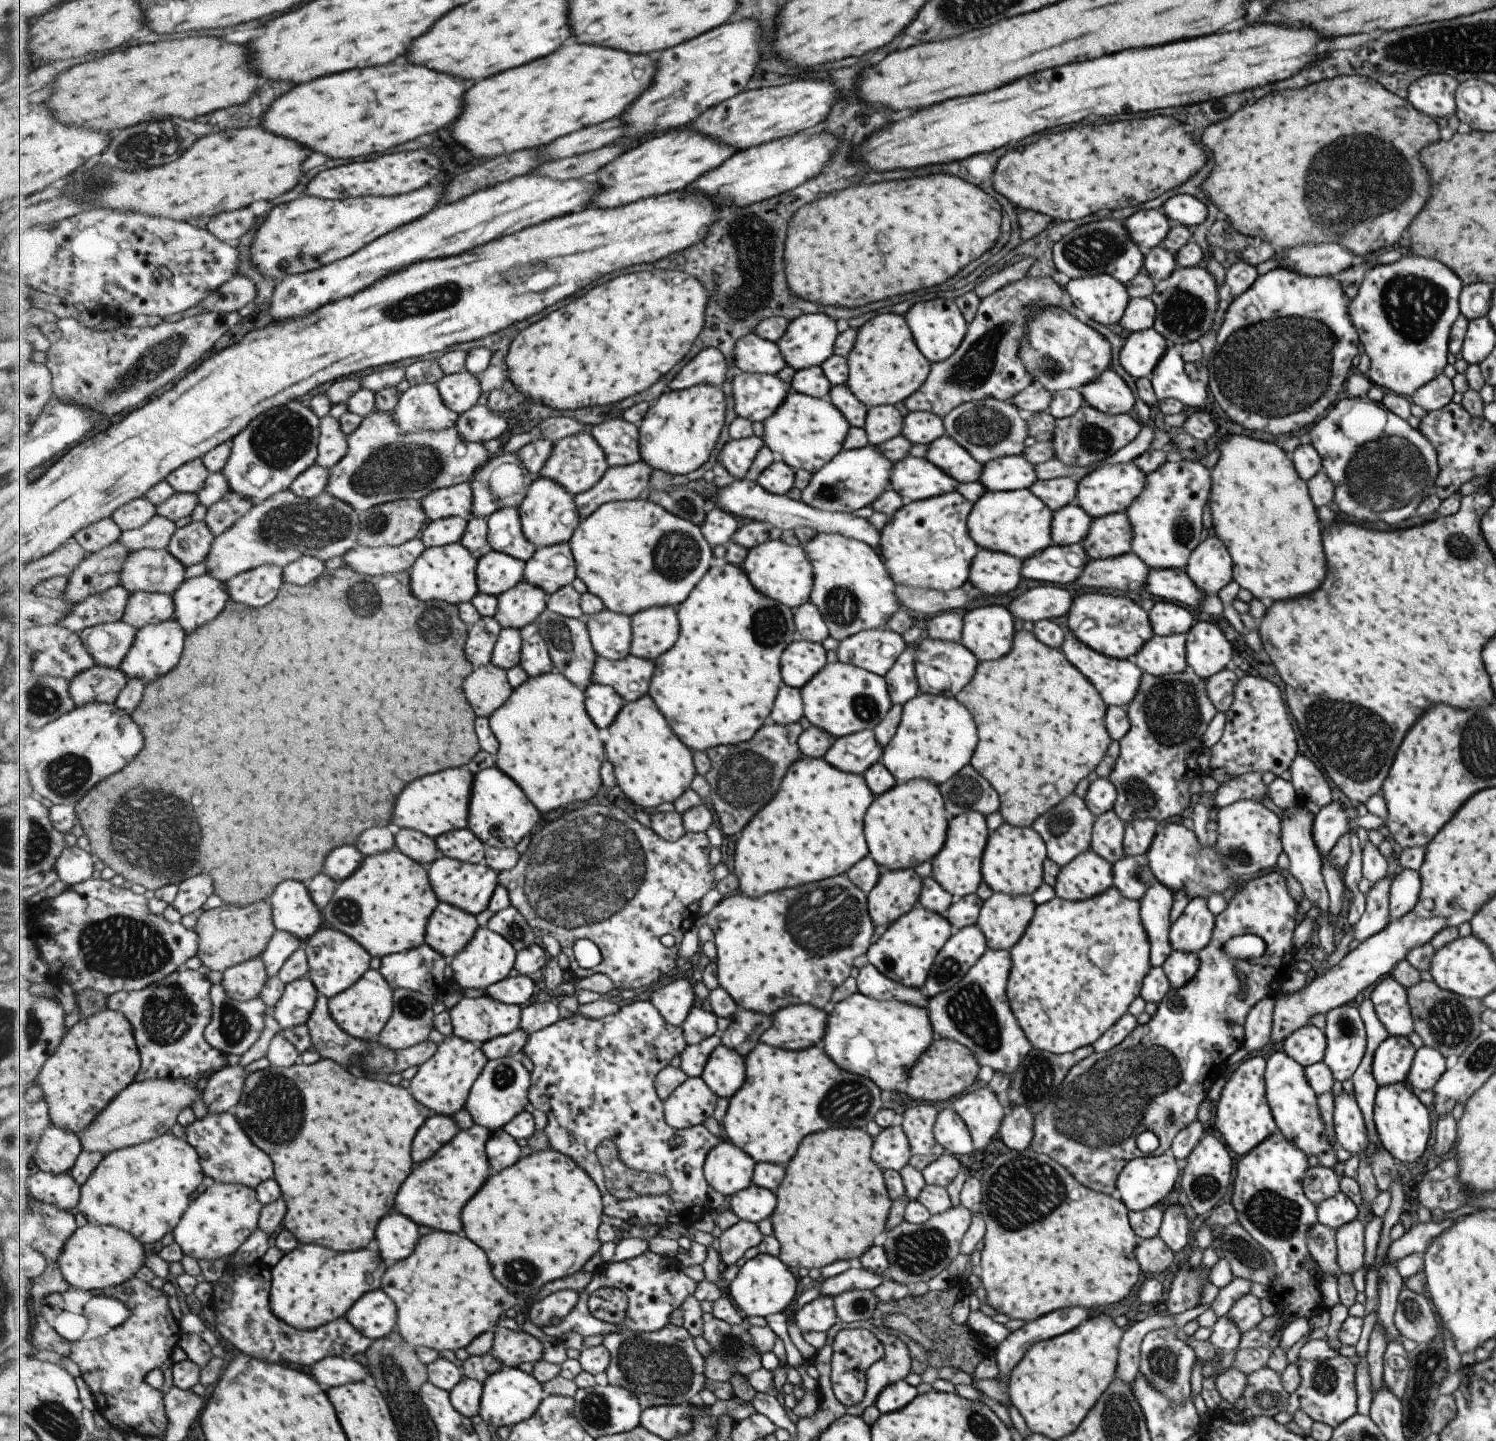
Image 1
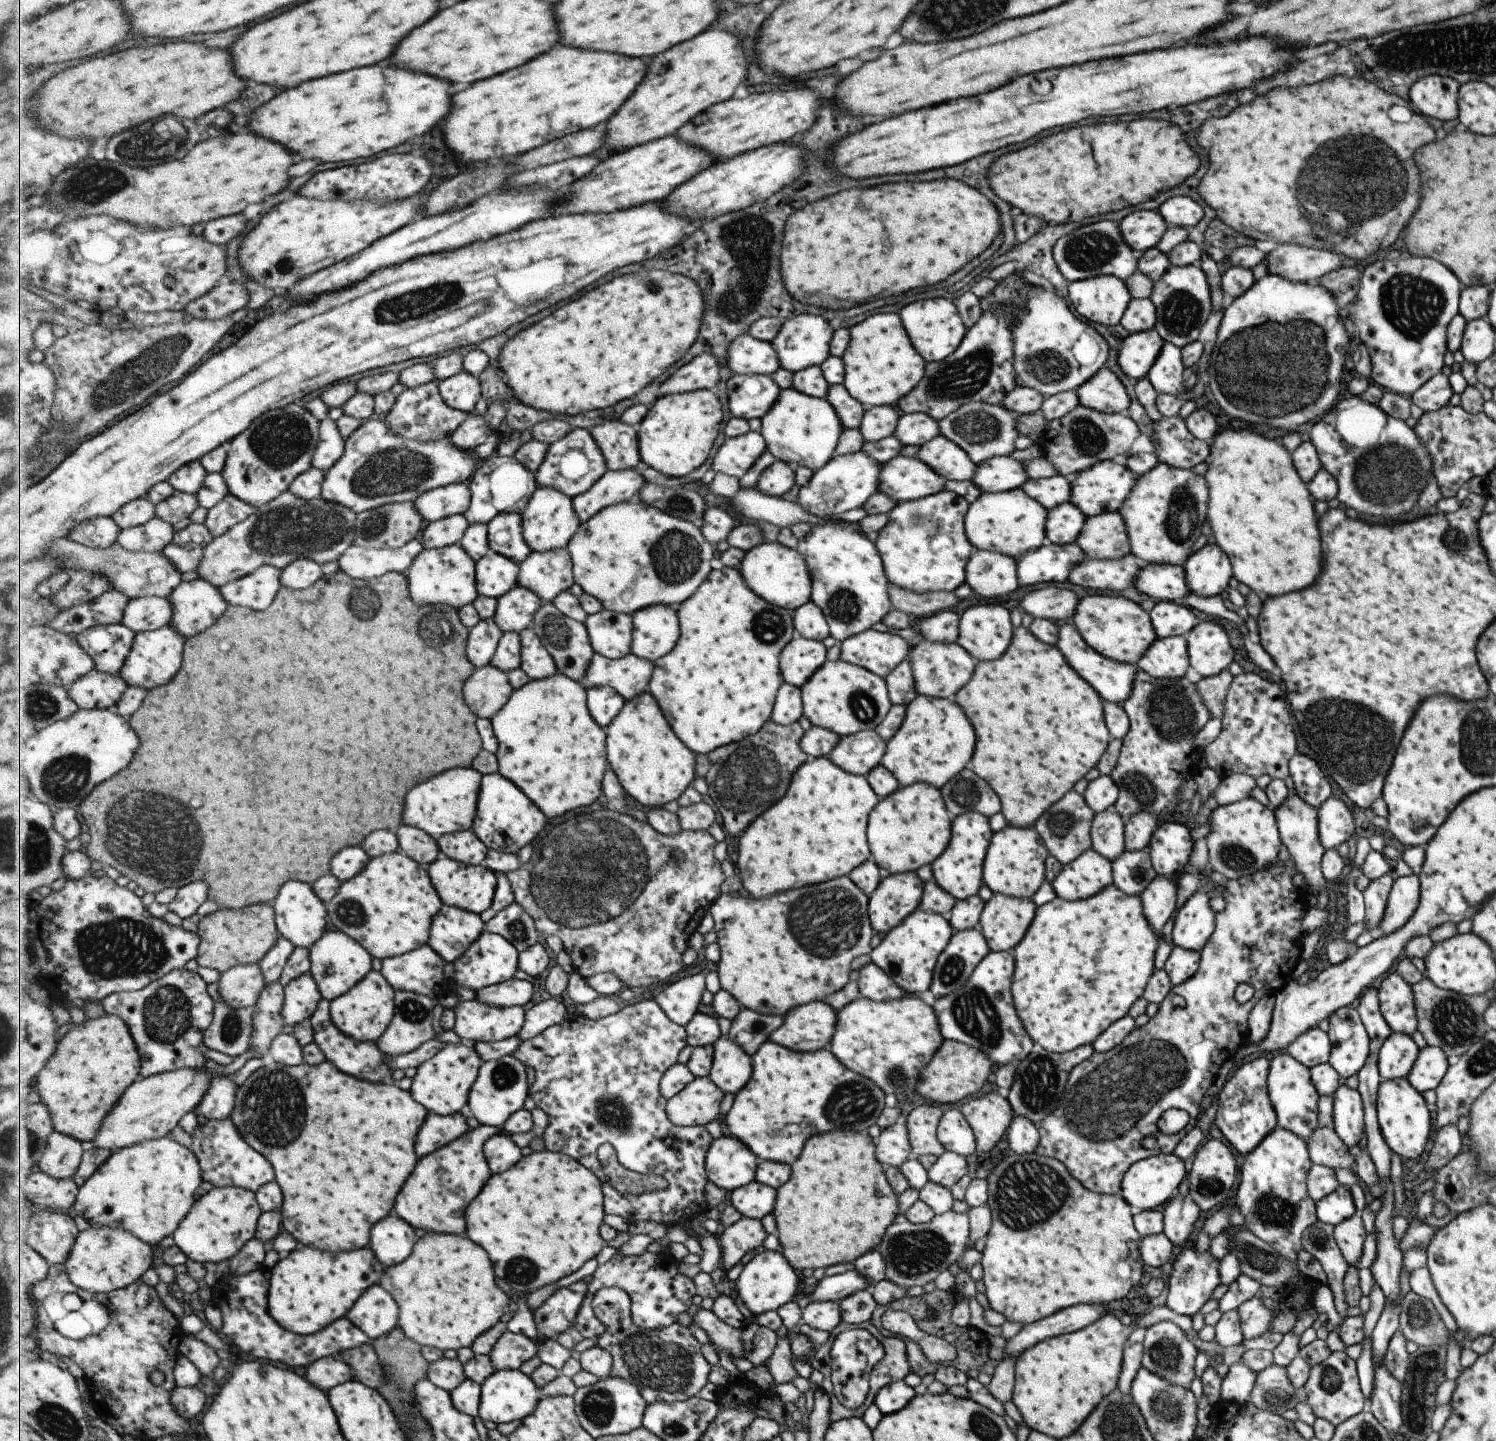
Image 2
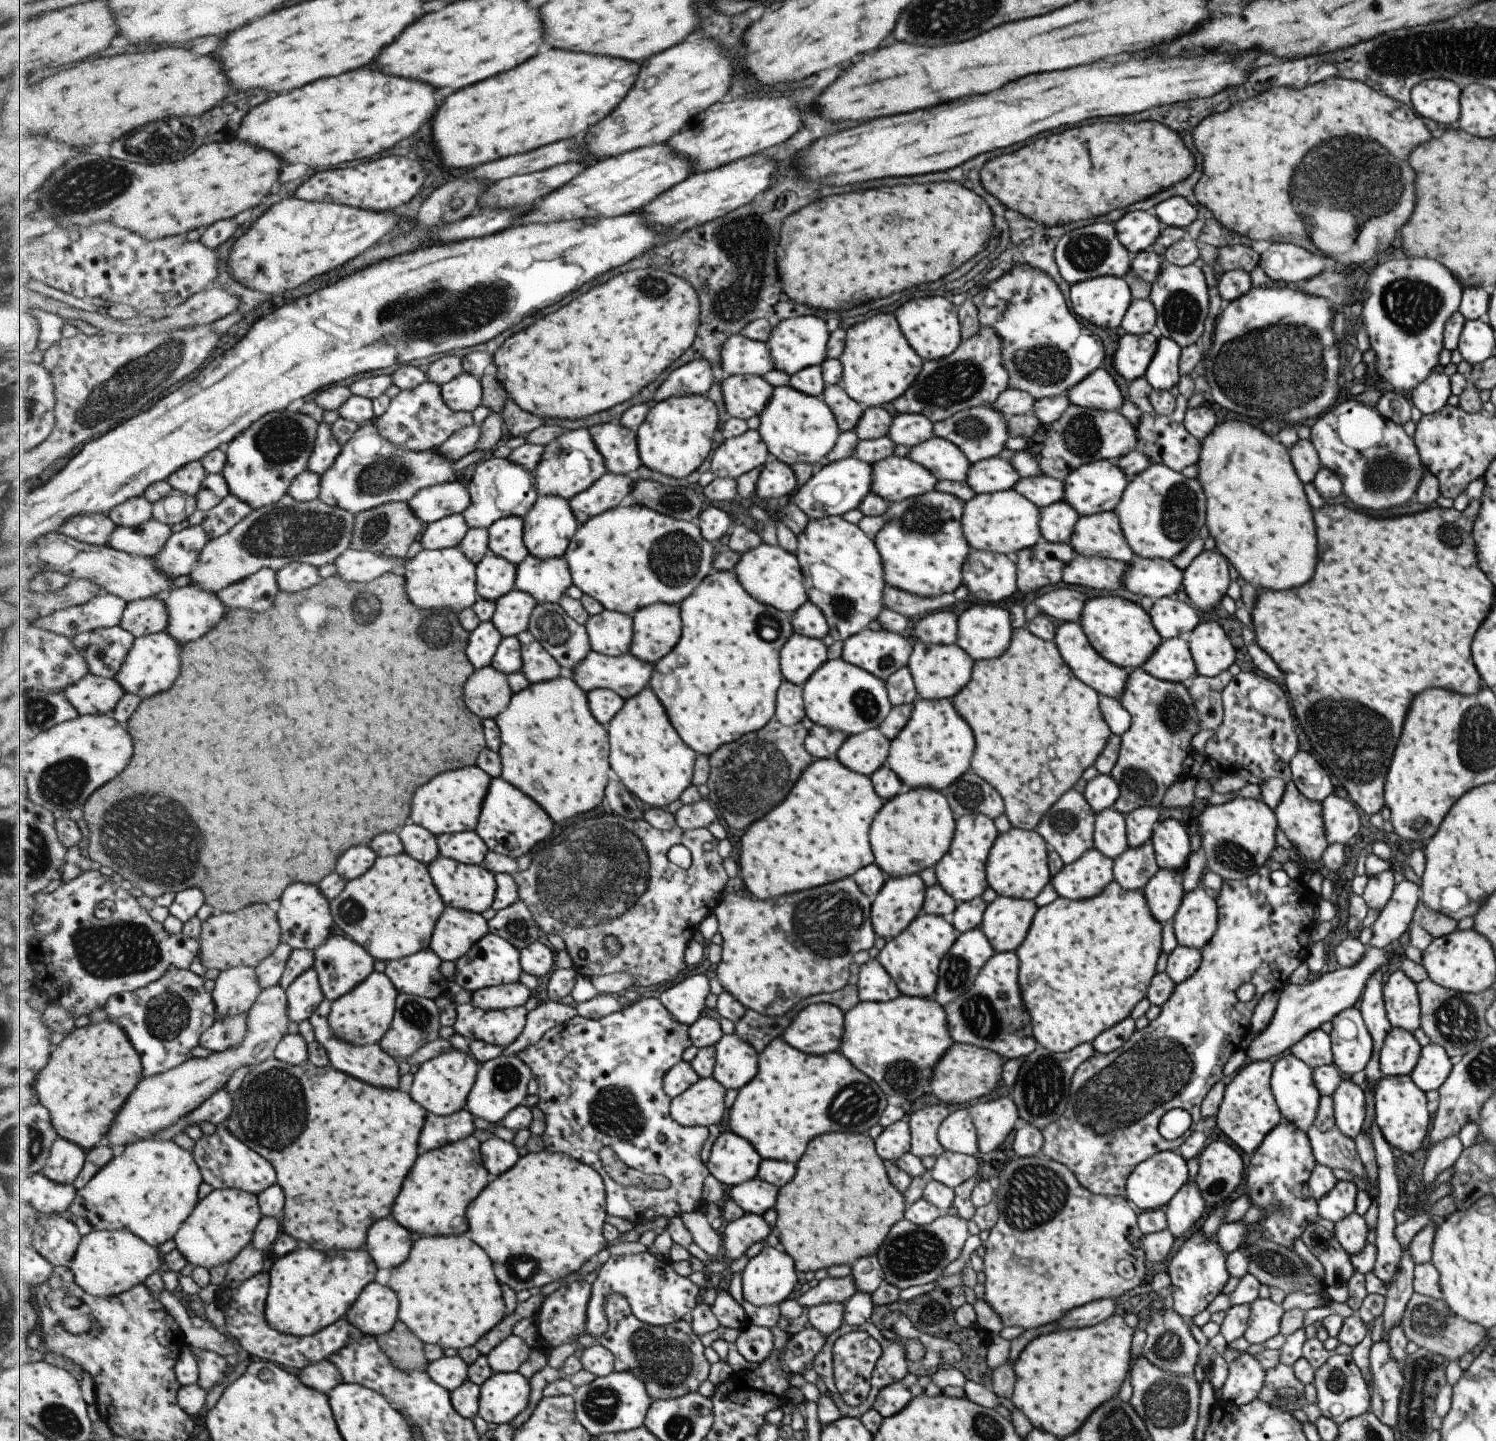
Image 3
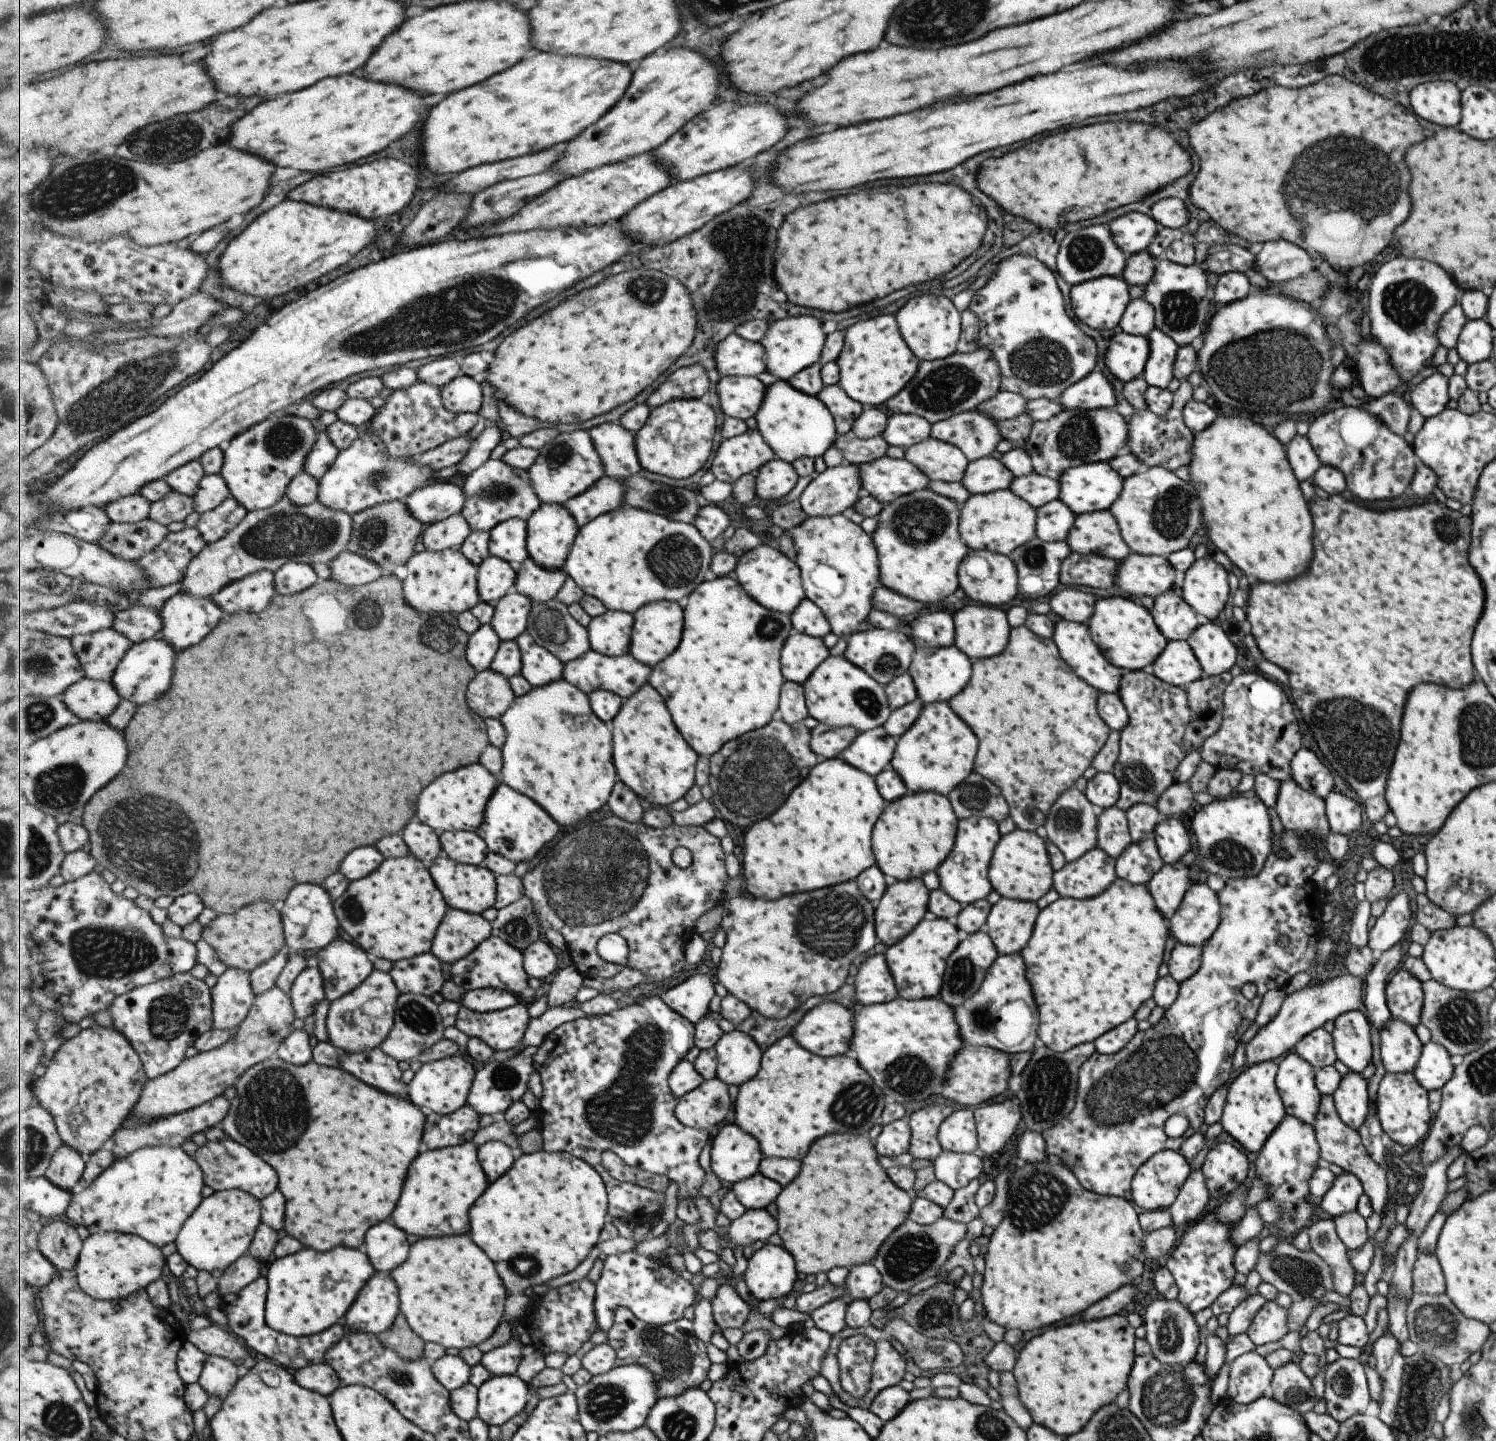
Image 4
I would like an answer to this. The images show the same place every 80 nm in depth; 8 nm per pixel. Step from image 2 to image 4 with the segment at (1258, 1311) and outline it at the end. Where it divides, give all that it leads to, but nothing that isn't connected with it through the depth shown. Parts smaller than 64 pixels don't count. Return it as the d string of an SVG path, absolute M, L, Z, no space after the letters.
M1274 1301L1263 1304L1259 1312L1251 1319L1246 1335L1254 1346L1279 1340L1288 1332L1286 1327L1287 1310Z

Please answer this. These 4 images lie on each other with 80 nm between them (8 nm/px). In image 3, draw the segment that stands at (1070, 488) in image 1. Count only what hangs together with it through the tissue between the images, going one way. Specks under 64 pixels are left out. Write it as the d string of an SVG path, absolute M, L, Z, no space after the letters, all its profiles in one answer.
M1039 473L1037 476L1019 477L1012 489L1042 509L1062 499L1063 487L1062 481Z

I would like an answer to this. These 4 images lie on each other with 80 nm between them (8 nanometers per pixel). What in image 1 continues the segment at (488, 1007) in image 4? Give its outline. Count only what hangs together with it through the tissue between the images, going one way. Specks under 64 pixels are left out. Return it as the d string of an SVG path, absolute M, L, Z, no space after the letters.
M529 975L507 977L486 989L485 995L506 1005L525 1006L533 996L533 988L535 988L533 981L534 978L531 979Z

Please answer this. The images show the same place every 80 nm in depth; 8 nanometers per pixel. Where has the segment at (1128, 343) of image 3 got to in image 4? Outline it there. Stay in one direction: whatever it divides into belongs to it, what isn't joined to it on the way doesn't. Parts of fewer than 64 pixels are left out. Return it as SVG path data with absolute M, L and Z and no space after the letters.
M1118 333L1107 340L1104 365L1123 384L1141 376L1149 354L1148 340L1141 335Z

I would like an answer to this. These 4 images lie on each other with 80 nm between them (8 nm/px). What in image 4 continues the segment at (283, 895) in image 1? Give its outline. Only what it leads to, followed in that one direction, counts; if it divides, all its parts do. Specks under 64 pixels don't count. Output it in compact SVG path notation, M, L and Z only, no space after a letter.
M299 884L289 894L285 906L281 909L287 946L294 951L320 951L339 938L342 924L337 916L334 900L323 886Z

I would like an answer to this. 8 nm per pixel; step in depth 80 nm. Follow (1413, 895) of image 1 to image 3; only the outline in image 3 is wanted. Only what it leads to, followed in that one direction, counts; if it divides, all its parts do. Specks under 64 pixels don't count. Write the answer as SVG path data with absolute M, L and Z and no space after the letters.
M1407 879L1395 885L1389 900L1370 926L1371 938L1367 946L1387 949L1397 945L1399 936L1411 922L1419 896L1419 888Z

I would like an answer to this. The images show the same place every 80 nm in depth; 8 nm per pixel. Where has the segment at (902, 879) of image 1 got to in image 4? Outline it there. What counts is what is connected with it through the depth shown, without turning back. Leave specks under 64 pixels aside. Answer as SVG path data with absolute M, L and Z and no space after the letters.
M921 878L896 881L890 886L887 885L881 898L874 904L874 931L877 942L890 947L907 936L928 911L927 899L928 890L921 882Z

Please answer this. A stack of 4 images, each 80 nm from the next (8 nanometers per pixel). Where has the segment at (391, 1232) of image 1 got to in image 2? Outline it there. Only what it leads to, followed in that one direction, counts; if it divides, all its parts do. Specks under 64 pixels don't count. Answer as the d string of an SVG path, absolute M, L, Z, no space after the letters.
M392 1212L373 1226L370 1247L387 1269L405 1262L417 1241L415 1227Z

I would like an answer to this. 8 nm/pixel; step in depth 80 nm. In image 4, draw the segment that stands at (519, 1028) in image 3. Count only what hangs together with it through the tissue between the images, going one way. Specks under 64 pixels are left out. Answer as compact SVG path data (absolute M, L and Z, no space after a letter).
M517 1003L506 1009L480 1013L467 1007L459 1011L456 1028L469 1038L481 1038L494 1051L513 1050L522 1043L531 1020L527 1005Z

